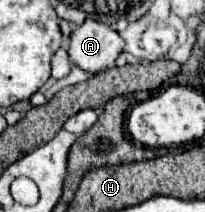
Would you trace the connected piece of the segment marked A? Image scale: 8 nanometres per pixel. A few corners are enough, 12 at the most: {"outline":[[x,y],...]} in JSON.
{"outline":[[86,19],[70,35],[70,61],[98,73],[124,49],[120,33]]}

